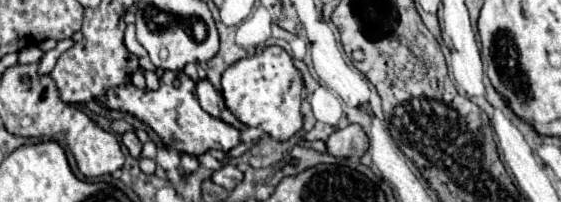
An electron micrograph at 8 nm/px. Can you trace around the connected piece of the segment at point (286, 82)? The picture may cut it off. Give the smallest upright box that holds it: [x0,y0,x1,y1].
[221,47,303,141]

